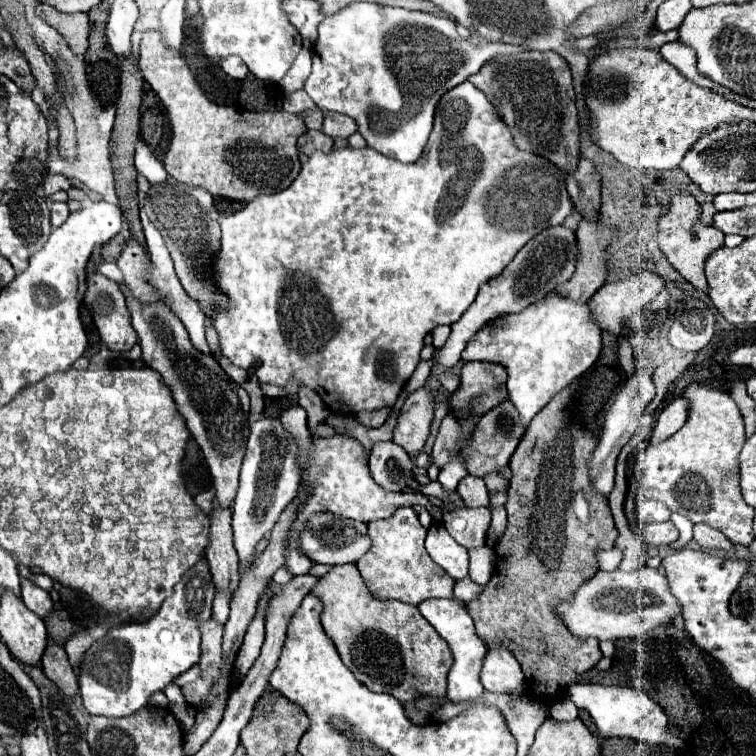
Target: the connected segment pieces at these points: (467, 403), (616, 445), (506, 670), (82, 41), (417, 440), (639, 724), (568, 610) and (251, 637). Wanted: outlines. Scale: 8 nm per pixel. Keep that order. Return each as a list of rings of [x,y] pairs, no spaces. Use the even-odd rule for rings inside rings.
[[[465,362],[461,368],[461,384],[447,398],[447,410],[457,420],[467,410],[469,416],[483,416],[495,404],[499,404],[505,392],[507,372],[499,364],[491,362]]]
[[[637,370],[635,376],[621,388],[621,392],[617,394],[613,406],[607,410],[605,414],[605,422],[603,422],[603,432],[599,438],[599,444],[595,446],[595,450],[591,452],[589,458],[589,476],[593,482],[593,488],[597,494],[601,496],[609,496],[609,492],[613,490],[613,476],[615,476],[615,460],[621,452],[621,448],[629,442],[629,438],[635,434],[637,430],[637,420],[643,414],[643,410],[647,408],[647,404],[655,398],[655,386],[651,382],[649,372],[645,370]]]
[[[499,648],[499,652],[487,652],[483,668],[481,668],[481,684],[489,692],[507,692],[507,694],[523,694],[527,688],[523,672],[519,664],[507,650]]]
[[[37,4],[37,16],[41,16],[49,26],[53,26],[61,36],[65,36],[73,54],[83,56],[87,50],[89,18],[87,14],[63,14],[49,4]]]
[[[419,388],[409,394],[397,416],[397,426],[393,430],[393,442],[405,452],[419,452],[429,436],[429,426],[433,420],[433,398],[427,388]]]
[[[573,684],[571,692],[567,692],[571,702],[577,708],[583,708],[591,714],[597,730],[599,740],[607,740],[613,736],[619,738],[635,738],[645,744],[667,744],[671,748],[681,748],[685,740],[679,738],[679,734],[673,734],[669,730],[667,714],[655,704],[643,690],[631,688],[631,686],[601,686],[601,684]]]
[[[641,566],[633,572],[613,570],[597,572],[585,582],[569,602],[557,606],[559,618],[579,638],[593,636],[597,640],[637,638],[659,626],[669,626],[681,614],[679,600],[671,594],[667,578],[649,566]]]
[[[269,594],[259,600],[257,614],[255,614],[253,622],[249,624],[247,634],[245,634],[245,640],[243,640],[243,646],[241,646],[239,654],[237,654],[237,660],[235,660],[235,678],[237,678],[237,682],[239,682],[239,680],[247,674],[247,670],[253,666],[253,662],[257,660],[259,650],[261,650],[261,646],[263,646],[263,640],[265,640],[265,628],[263,628],[263,624],[265,624],[265,614],[263,614],[263,612],[265,612],[265,606],[267,606],[267,598],[269,598]]]

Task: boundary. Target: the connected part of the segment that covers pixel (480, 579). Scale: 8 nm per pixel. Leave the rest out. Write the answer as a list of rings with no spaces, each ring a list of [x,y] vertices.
[[[489,546],[471,548],[469,553],[468,576],[480,585],[486,585],[493,574],[495,566],[495,552]]]

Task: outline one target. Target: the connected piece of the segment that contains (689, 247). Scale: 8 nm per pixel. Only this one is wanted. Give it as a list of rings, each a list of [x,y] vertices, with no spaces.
[[[677,194],[671,198],[669,210],[667,214],[663,214],[659,218],[659,234],[657,234],[657,242],[661,252],[667,256],[667,260],[673,264],[673,268],[687,280],[691,282],[697,290],[701,292],[709,292],[707,280],[705,280],[705,260],[723,246],[723,238],[725,234],[719,232],[713,226],[705,226],[699,220],[699,204],[693,200],[693,196],[689,194]]]

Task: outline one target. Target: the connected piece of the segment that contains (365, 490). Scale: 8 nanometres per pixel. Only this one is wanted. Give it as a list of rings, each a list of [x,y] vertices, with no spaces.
[[[335,434],[331,438],[311,440],[311,448],[309,448],[307,460],[305,460],[303,484],[309,488],[307,498],[299,504],[297,516],[295,516],[293,526],[287,534],[287,548],[285,548],[285,568],[291,574],[307,574],[307,570],[313,566],[313,562],[309,562],[309,558],[297,550],[297,536],[299,536],[305,520],[313,512],[325,510],[325,512],[339,514],[343,518],[351,518],[351,520],[359,520],[359,522],[371,522],[377,518],[389,518],[395,512],[395,508],[401,508],[401,506],[423,504],[423,506],[427,506],[427,510],[431,510],[427,496],[419,494],[419,492],[409,492],[409,494],[385,492],[385,488],[381,488],[371,478],[369,468],[367,468],[365,448],[359,444],[359,440],[341,436],[341,434]]]

